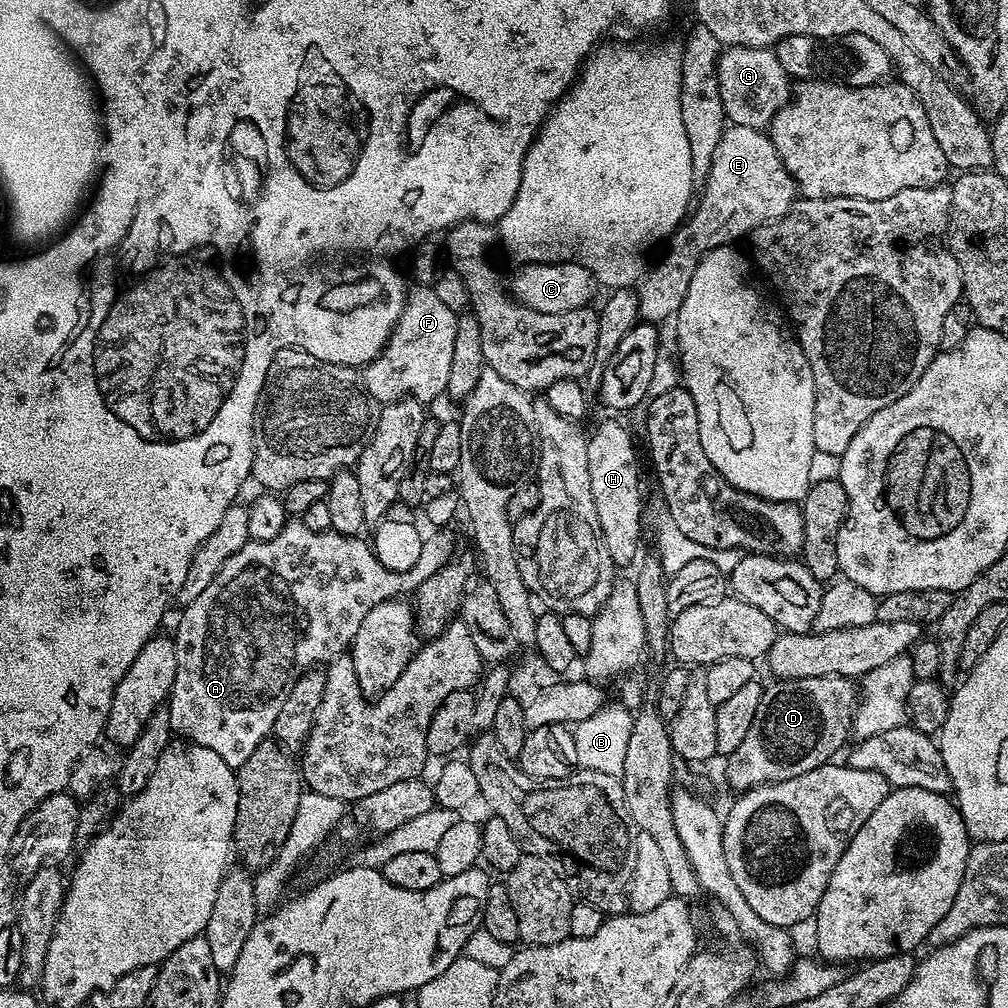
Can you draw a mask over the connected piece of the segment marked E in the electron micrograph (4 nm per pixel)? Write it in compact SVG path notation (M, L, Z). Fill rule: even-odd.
M748 126L725 127L702 184L704 189L701 192L699 189L690 215L671 233L672 245L668 253L653 272L651 269L643 277L639 285L641 321L661 322L667 316L668 319L675 317L686 298L690 278L694 278L694 270L707 252L735 245L735 240L743 236L745 239L769 220L781 220L798 199L796 179L786 170L782 158L778 158L771 135Z

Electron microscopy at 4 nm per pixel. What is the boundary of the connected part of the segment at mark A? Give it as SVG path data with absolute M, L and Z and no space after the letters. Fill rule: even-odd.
M303 522L285 523L283 530L269 540L249 539L248 543L242 546L242 550L238 550L238 554L226 558L226 562L218 570L210 584L206 586L206 590L202 590L202 594L198 594L198 598L190 601L187 605L189 608L185 610L184 617L180 620L180 625L177 626L176 632L174 631L178 666L174 674L172 693L169 694L166 701L166 709L168 708L166 717L169 720L171 731L185 741L198 746L206 746L206 750L214 750L214 754L218 754L218 758L222 758L222 762L226 762L226 766L230 766L234 770L240 768L242 762L246 762L246 758L250 758L250 754L254 754L254 750L258 748L261 741L273 735L274 722L278 718L286 698L292 693L292 686L296 679L303 676L313 666L324 666L332 662L327 662L327 660L334 659L343 648L345 651L351 645L352 639L358 634L358 626L362 626L362 618L366 618L366 614L370 614L370 610L374 610L374 606L399 597L401 594L408 594L404 592L411 593L418 589L424 577L425 573L420 570L392 573L389 568L382 566L382 562L378 562L376 553L373 552L372 545L367 539L360 536L344 536L333 530L315 532L307 528Z

